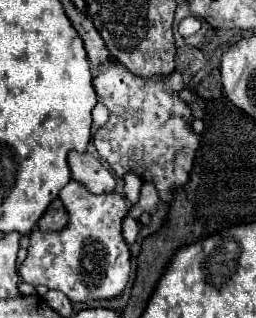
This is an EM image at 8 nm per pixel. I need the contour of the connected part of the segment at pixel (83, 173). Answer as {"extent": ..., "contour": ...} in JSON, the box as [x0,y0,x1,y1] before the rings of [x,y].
{"extent":[68,151,116,195],"contour":[[[70,151],[68,167],[70,167],[70,177],[82,183],[94,195],[112,193],[116,187],[116,179],[110,173],[110,169],[90,153]]]}

